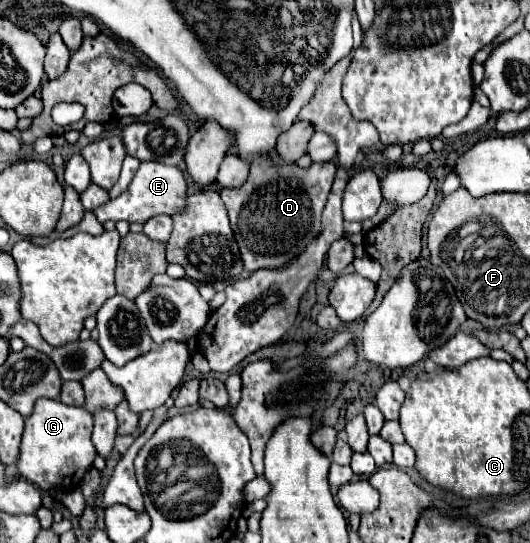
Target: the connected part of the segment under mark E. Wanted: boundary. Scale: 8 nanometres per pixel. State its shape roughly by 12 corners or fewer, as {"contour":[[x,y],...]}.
{"contour":[[140,163],[130,187],[94,211],[144,223],[184,209],[178,167]]}

